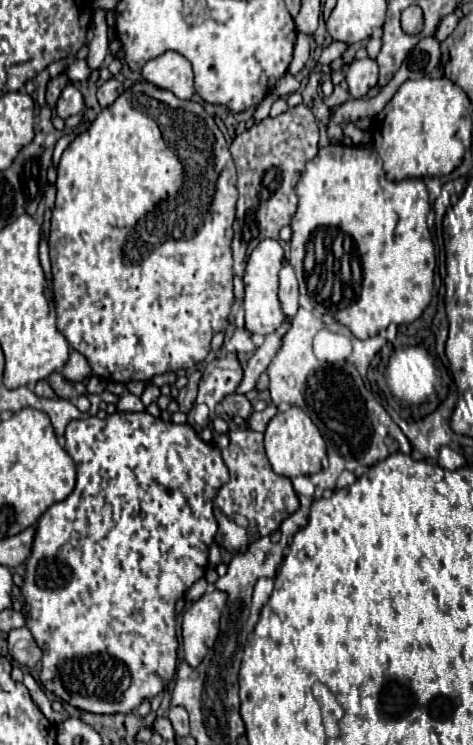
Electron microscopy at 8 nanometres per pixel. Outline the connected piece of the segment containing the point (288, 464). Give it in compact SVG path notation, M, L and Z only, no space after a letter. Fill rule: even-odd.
M290 407L284 413L278 413L272 417L264 431L264 447L266 457L272 465L272 469L278 475L284 475L288 479L298 475L312 475L322 469L322 459L326 457L326 443L318 431L318 427L312 423L312 419L298 407Z

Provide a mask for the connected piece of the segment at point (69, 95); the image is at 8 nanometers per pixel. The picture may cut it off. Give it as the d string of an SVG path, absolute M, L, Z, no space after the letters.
M68 83L68 85L64 87L58 103L56 103L56 113L58 113L58 117L66 119L66 117L70 117L70 115L76 115L76 113L82 111L82 107L84 107L82 93L78 91L78 87L74 87L72 83Z

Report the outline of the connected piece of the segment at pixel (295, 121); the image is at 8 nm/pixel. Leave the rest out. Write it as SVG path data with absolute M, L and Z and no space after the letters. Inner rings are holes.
M298 105L292 107L284 113L280 113L278 117L266 117L260 123L252 125L248 131L240 133L232 145L230 145L234 163L236 163L236 171L238 171L238 213L236 213L236 221L234 221L234 241L232 241L232 255L234 255L234 263L246 263L246 259L250 257L250 253L254 251L254 247L270 237L270 239L278 239L278 233L284 225L290 225L294 211L298 207L298 197L296 197L296 183L304 171L304 165L314 159L316 151L318 151L318 127L314 121L312 111L306 105Z

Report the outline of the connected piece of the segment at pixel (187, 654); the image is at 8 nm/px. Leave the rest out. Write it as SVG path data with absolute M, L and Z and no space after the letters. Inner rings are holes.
M212 591L194 601L182 617L184 659L190 667L198 667L220 631L220 615L226 607L226 593Z

